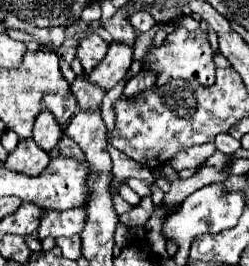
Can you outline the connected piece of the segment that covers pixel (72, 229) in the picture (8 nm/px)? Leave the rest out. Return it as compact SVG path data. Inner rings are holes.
M71 208L67 212L49 210L39 224L39 240L47 236L73 236L79 234L79 228L83 228L83 208Z

